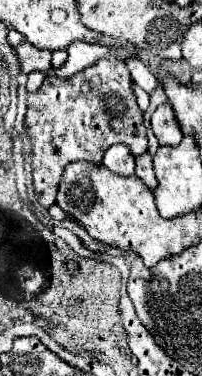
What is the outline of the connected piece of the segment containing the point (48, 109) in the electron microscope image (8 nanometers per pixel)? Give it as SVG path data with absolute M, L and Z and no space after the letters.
M115 46L115 56L101 58L69 78L49 74L39 92L27 96L25 126L33 142L33 186L37 200L45 208L55 204L61 172L69 162L87 160L101 164L103 154L113 144L129 146L135 158L147 152L141 110L135 102L131 76L125 68L127 56L135 56L131 46Z

